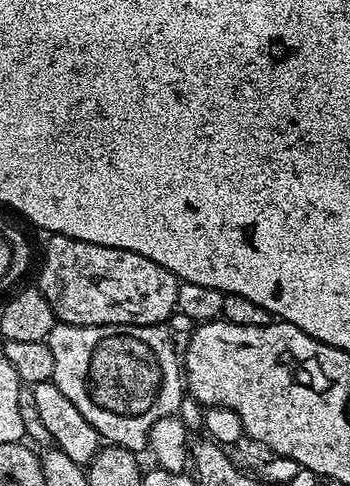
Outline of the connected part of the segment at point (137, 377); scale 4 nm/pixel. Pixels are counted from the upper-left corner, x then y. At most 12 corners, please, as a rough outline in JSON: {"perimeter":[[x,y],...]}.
{"perimeter":[[54,324],[52,381],[102,441],[144,453],[181,412],[160,324]]}

